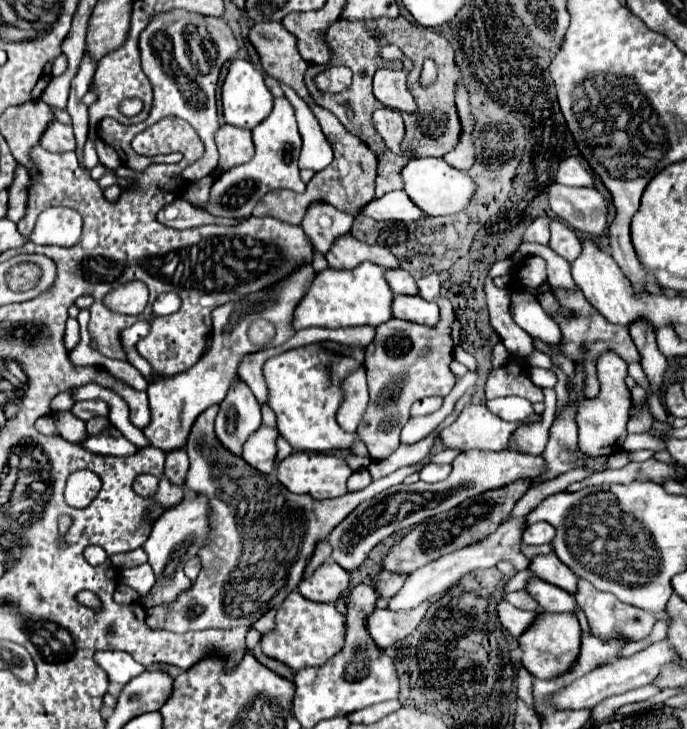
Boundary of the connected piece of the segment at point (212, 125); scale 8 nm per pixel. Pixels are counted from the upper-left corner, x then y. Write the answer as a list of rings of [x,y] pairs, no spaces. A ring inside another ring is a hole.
[[[183,9],[183,17],[175,13],[159,13],[151,17],[147,29],[139,35],[139,51],[141,51],[141,67],[143,73],[149,77],[151,87],[153,87],[153,107],[149,111],[149,117],[137,125],[123,125],[115,119],[103,119],[99,123],[99,137],[117,149],[121,161],[129,165],[131,169],[145,169],[151,165],[151,157],[143,157],[131,149],[131,141],[137,133],[143,129],[151,127],[159,119],[167,115],[175,115],[183,121],[187,121],[197,133],[199,139],[205,145],[203,157],[189,165],[183,171],[185,181],[197,181],[205,175],[211,175],[217,169],[217,147],[213,141],[213,133],[217,131],[217,105],[215,105],[215,89],[217,89],[217,79],[219,71],[225,61],[233,59],[237,53],[237,39],[233,37],[231,29],[225,25],[223,19],[217,17],[203,17],[199,13],[187,13]]]

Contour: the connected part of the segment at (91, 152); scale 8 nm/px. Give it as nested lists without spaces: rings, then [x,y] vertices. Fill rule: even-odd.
[[[88,137],[83,149],[83,167],[93,169],[99,163],[95,150],[95,139]]]

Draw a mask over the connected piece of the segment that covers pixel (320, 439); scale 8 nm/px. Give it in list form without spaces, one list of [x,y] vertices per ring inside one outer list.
[[[321,341],[303,349],[285,351],[271,357],[263,365],[263,375],[269,391],[269,407],[277,415],[277,429],[295,451],[351,451],[359,441],[357,433],[347,433],[337,423],[337,409],[343,403],[343,381],[361,369],[365,349]]]

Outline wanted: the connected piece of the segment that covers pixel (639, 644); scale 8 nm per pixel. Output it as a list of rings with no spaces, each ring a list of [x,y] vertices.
[[[648,637],[646,639],[637,641],[637,642],[629,642],[623,649],[621,653],[619,653],[619,659],[629,657],[634,653],[641,651],[648,647],[652,643],[652,637]]]

